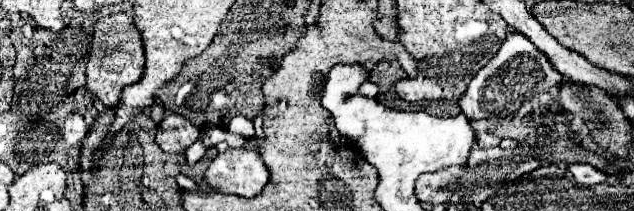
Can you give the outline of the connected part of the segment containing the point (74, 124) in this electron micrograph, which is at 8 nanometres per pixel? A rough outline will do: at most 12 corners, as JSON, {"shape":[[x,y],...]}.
{"shape":[[69,115],[63,127],[63,139],[79,145],[87,135],[81,115]]}

